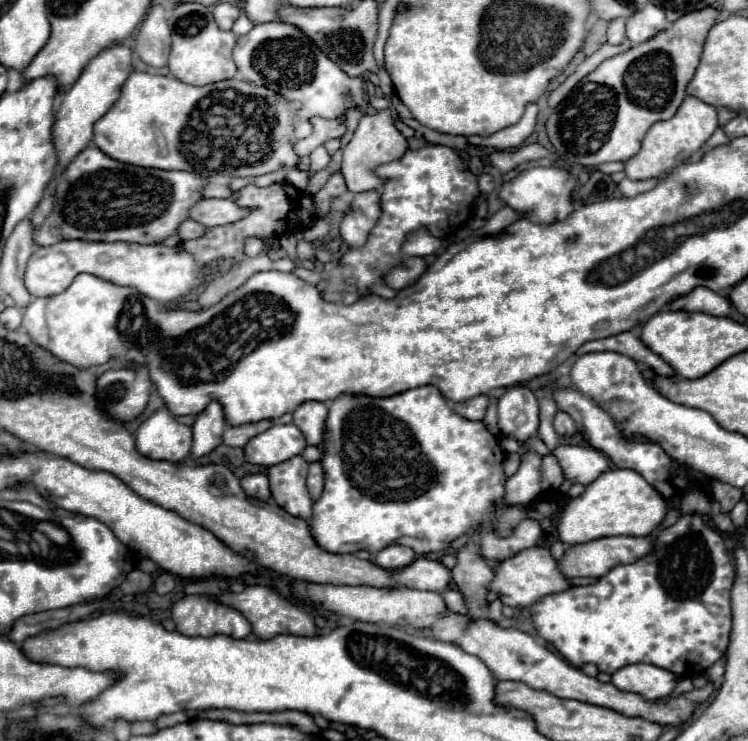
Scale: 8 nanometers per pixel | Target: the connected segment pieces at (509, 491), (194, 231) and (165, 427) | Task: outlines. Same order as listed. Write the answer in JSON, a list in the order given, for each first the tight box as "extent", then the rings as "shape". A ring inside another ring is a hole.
[{"extent":[505,450,541,506],"shape":[[[523,450],[517,472],[505,484],[505,502],[527,506],[541,494],[541,456],[531,450]]]},{"extent":[179,220,207,240],"shape":[[[185,220],[181,226],[179,226],[179,232],[181,240],[193,240],[193,238],[201,238],[207,234],[207,228],[201,226],[201,222],[193,222],[193,220]]]},{"extent":[135,406,191,462],"shape":[[[165,406],[149,416],[135,434],[137,450],[153,460],[183,462],[191,452],[191,444],[191,428],[179,424]]]}]

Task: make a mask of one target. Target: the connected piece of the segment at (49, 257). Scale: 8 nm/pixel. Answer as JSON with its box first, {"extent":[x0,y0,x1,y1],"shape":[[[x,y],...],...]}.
{"extent":[25,240,217,302],"shape":[[[61,240],[51,246],[39,246],[29,262],[25,272],[25,286],[33,296],[55,296],[69,288],[73,278],[81,272],[95,274],[119,286],[131,286],[141,294],[157,302],[177,302],[187,296],[191,290],[199,288],[205,282],[203,268],[213,268],[217,262],[201,266],[193,254],[181,250],[179,246],[141,246],[127,242],[89,242],[89,240]]]}

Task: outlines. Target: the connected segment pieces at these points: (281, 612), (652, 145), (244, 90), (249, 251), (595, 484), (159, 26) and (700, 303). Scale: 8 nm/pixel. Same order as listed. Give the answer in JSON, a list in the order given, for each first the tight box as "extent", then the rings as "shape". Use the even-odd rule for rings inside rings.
[{"extent":[219,586,323,640],"shape":[[[247,586],[243,592],[239,594],[231,594],[231,592],[225,592],[219,596],[221,602],[225,602],[227,606],[233,606],[237,608],[241,614],[245,614],[245,618],[251,622],[253,626],[253,634],[259,638],[259,640],[265,640],[265,638],[273,638],[277,634],[301,634],[301,636],[317,636],[317,634],[323,634],[323,630],[319,630],[313,622],[313,616],[307,614],[305,610],[297,608],[295,604],[291,604],[289,600],[281,598],[275,590],[267,588],[267,586]]]},{"extent":[625,96,719,180],"shape":[[[687,96],[671,120],[657,122],[649,128],[649,132],[645,134],[645,138],[641,142],[641,150],[625,162],[627,178],[649,180],[649,178],[663,176],[665,172],[669,172],[677,164],[689,160],[689,156],[693,156],[711,138],[711,134],[715,132],[717,126],[719,126],[717,124],[717,110],[713,106],[701,102],[699,98]]]},{"extent":[93,70,307,192],"shape":[[[133,70],[125,80],[121,90],[121,98],[111,106],[111,110],[95,122],[93,142],[107,156],[143,168],[161,168],[161,170],[189,170],[209,178],[213,172],[221,172],[225,176],[261,176],[273,170],[287,170],[287,180],[291,186],[301,192],[307,190],[307,174],[297,170],[299,156],[291,146],[293,138],[293,112],[287,110],[283,98],[271,92],[265,86],[255,86],[251,82],[241,80],[223,80],[209,86],[191,86],[175,76],[161,76],[151,72]],[[271,104],[281,104],[279,114],[273,114]]]},{"extent":[245,238,279,256],"shape":[[[247,238],[245,240],[245,256],[257,256],[263,248],[267,248],[267,246],[279,246],[279,242],[275,240],[273,244],[265,244],[265,242],[261,242],[259,238]]]},{"extent":[557,470,667,546],"shape":[[[607,470],[593,480],[585,492],[567,502],[561,512],[557,536],[575,546],[605,536],[649,536],[665,518],[667,504],[663,496],[635,470]]]},{"extent":[135,4,171,68],"shape":[[[159,4],[151,6],[139,34],[135,38],[135,54],[153,68],[167,66],[171,50],[171,32],[167,26],[167,10]]]},{"extent":[667,288,731,318],"shape":[[[695,288],[687,296],[673,300],[667,310],[685,310],[685,312],[705,312],[711,316],[731,318],[731,304],[725,296],[711,292],[709,288]]]}]

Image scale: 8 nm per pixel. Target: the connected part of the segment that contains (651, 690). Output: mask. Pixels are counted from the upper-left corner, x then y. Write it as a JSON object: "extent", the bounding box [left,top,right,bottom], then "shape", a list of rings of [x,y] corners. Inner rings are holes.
{"extent":[611,664,679,700],"shape":[[[629,664],[613,674],[611,684],[623,692],[641,694],[647,700],[669,696],[679,682],[679,676],[653,666],[653,664]]]}

